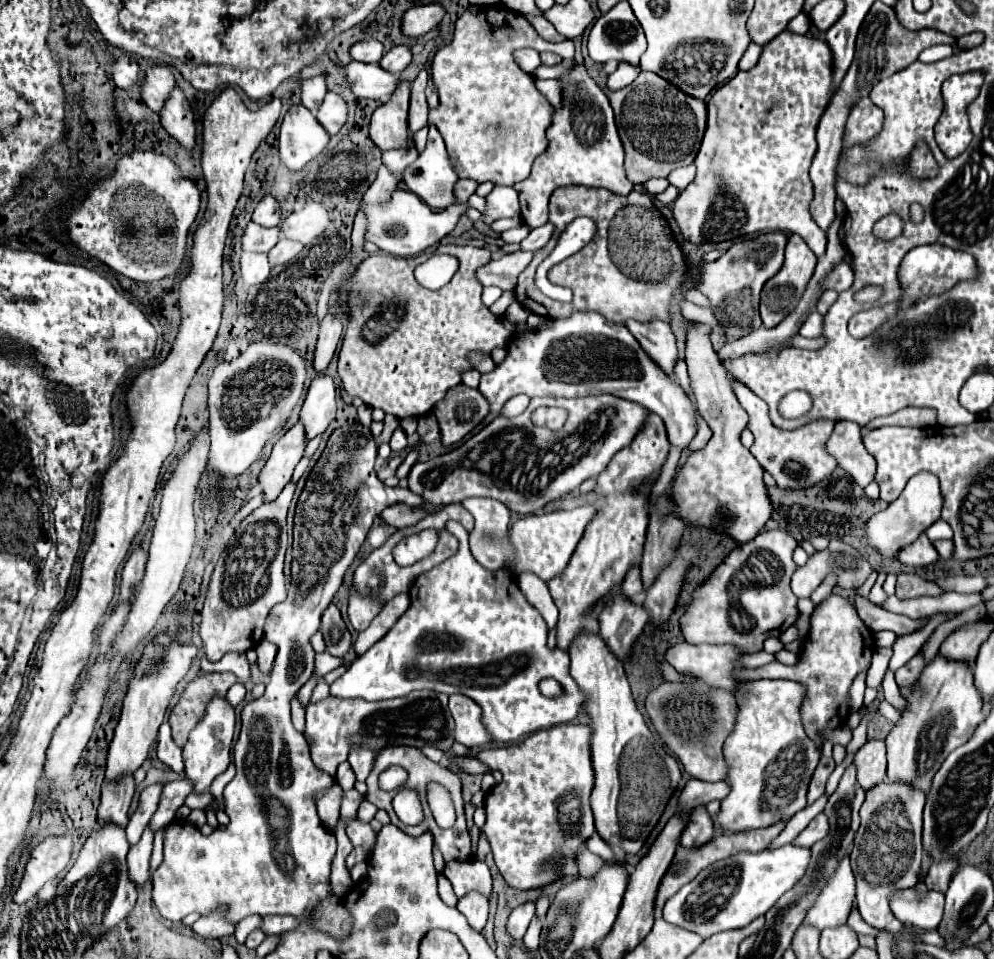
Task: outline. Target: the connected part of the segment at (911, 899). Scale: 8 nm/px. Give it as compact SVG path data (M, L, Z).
M913 888L903 890L901 898L891 902L891 910L903 926L935 930L943 918L943 894L929 892L923 900L919 900Z

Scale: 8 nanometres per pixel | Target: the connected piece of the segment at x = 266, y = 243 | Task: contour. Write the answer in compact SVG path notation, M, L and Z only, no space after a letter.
M255 222L247 224L243 234L243 250L245 252L269 252L279 240L279 228L265 228Z

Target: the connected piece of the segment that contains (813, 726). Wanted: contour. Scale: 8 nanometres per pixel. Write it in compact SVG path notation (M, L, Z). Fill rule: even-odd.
M831 594L815 608L811 616L811 630L807 634L807 640L803 642L799 662L795 666L783 666L779 662L773 662L763 668L749 670L749 678L753 680L785 678L785 680L795 680L805 684L809 690L809 698L805 698L805 708L801 708L803 722L809 738L813 738L813 742L821 750L825 742L823 730L831 724L831 720L839 718L839 724L841 724L849 716L851 684L861 672L869 670L873 650L875 650L873 634L861 622L853 604L841 596Z

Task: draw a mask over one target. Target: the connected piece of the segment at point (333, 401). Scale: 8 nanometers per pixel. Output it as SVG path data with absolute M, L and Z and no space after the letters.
M321 372L309 386L305 404L301 408L301 420L305 422L307 438L315 438L325 432L335 420L337 412L337 384L331 376Z

